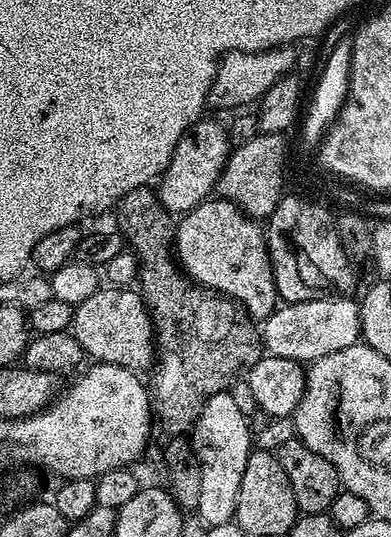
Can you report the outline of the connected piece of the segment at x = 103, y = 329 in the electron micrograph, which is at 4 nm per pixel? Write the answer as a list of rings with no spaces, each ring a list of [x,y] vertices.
[[[102,288],[95,292],[95,296],[83,300],[73,311],[72,332],[75,340],[85,350],[90,359],[97,362],[110,362],[134,372],[142,372],[154,365],[155,335],[153,333],[153,319],[149,317],[149,309],[145,307],[145,299],[133,288]]]

